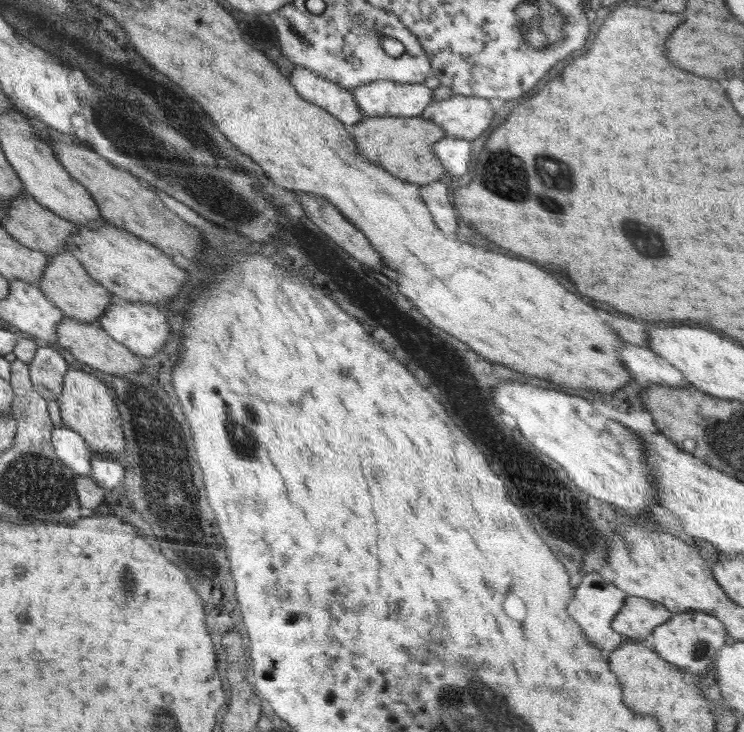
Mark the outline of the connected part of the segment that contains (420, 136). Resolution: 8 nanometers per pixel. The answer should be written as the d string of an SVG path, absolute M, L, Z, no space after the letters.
M367 117L350 127L358 152L372 163L380 165L396 178L419 185L446 178L446 167L434 155L434 144L446 137L436 123L420 117Z

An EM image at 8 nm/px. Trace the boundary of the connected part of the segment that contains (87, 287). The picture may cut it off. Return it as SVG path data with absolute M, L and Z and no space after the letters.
M60 251L49 257L51 264L38 287L63 310L64 315L82 323L98 322L108 303L112 303L112 294L82 268L81 262L70 251Z

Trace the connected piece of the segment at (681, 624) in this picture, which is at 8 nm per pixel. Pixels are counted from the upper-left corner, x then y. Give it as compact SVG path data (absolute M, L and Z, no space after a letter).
M688 610L673 614L671 618L652 631L653 649L660 658L679 670L691 672L701 678L706 666L715 662L720 649L726 644L726 627L716 616L704 611Z

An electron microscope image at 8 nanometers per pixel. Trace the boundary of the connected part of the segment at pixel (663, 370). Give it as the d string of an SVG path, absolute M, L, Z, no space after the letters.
M623 342L619 346L619 356L627 372L645 382L672 387L689 386L688 380L670 362L663 360L648 348Z

